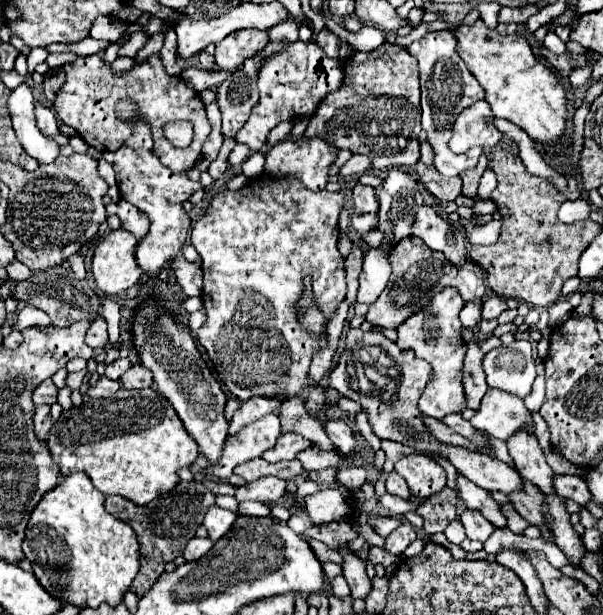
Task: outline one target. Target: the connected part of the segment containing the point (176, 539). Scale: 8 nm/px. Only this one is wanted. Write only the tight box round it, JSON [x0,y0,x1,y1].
[104,482,216,598]

